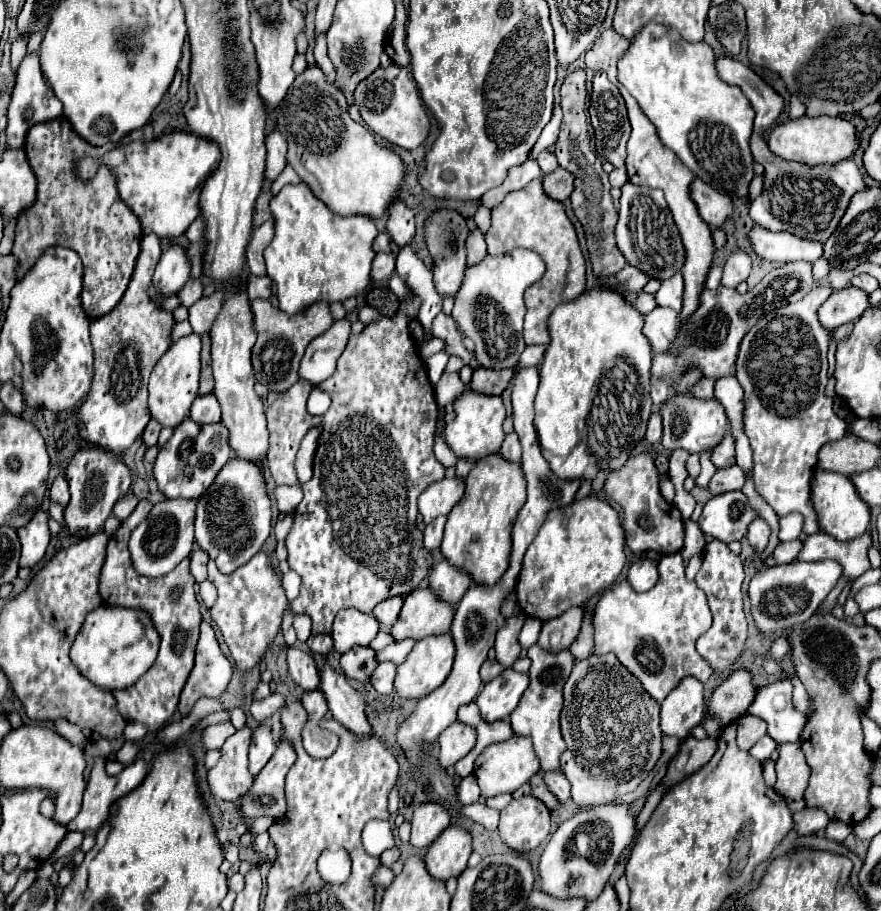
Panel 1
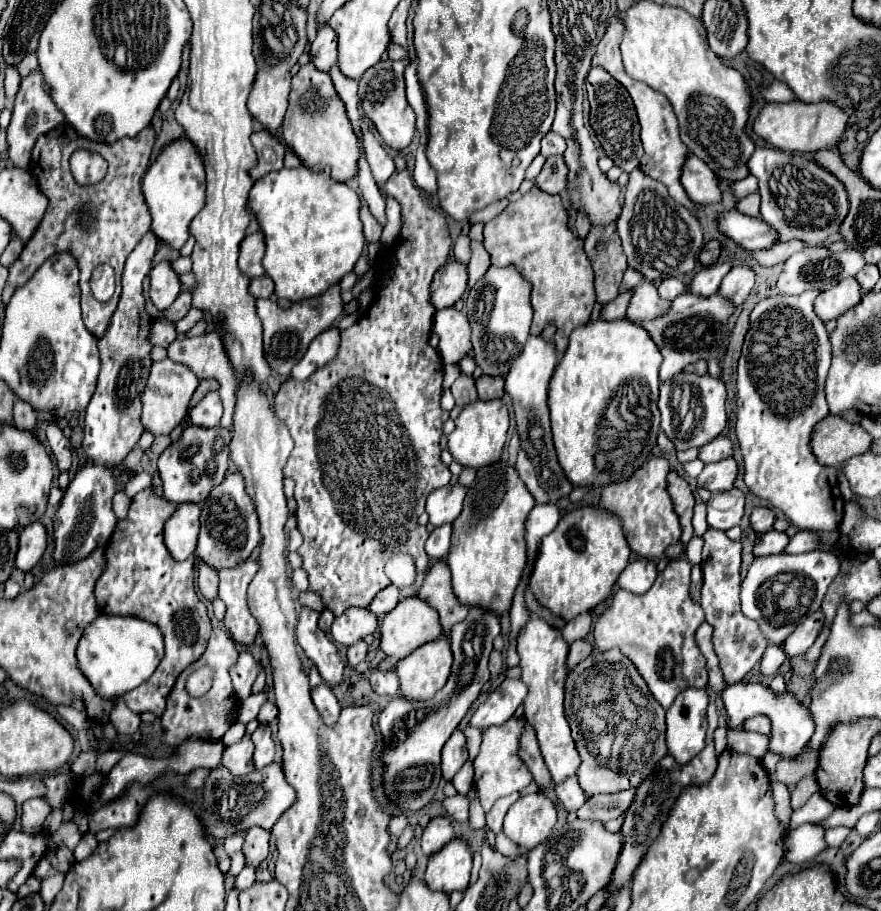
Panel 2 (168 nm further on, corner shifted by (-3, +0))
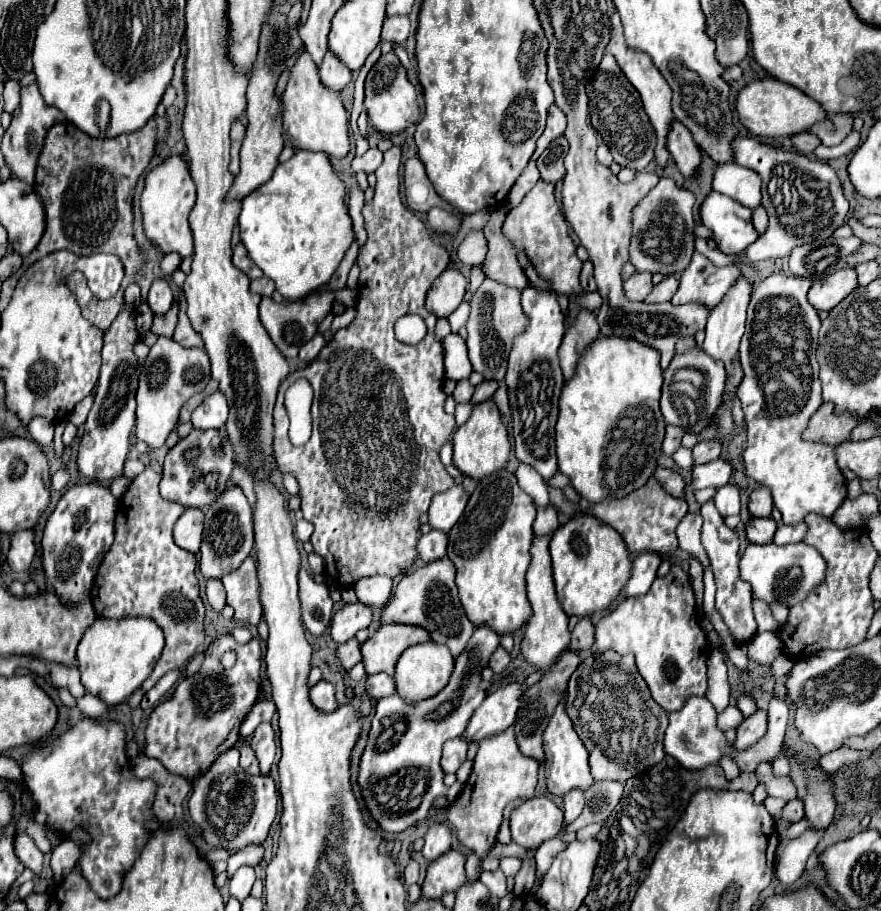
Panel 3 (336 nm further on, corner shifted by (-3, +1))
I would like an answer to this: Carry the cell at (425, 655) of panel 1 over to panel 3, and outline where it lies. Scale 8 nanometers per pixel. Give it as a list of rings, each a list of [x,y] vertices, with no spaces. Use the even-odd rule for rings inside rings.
[[[428,640],[424,644],[416,644],[416,646],[408,648],[400,656],[400,662],[396,664],[396,674],[394,674],[396,694],[400,698],[404,698],[404,702],[408,702],[408,704],[418,704],[426,698],[432,698],[448,684],[452,668],[454,668],[454,658],[446,646],[436,646],[436,642],[432,642],[432,640]]]

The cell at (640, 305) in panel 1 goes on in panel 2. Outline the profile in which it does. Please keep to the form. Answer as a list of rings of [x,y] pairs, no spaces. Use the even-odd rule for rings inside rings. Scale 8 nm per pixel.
[[[632,291],[620,293],[610,305],[606,305],[602,309],[602,317],[604,319],[620,319],[620,317],[626,317],[626,309],[628,309],[630,299],[632,299]]]

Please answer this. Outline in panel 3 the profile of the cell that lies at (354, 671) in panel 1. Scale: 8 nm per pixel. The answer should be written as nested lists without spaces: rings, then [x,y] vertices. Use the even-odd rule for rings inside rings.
[[[350,638],[348,642],[344,644],[338,644],[336,648],[336,656],[338,660],[342,662],[342,668],[344,670],[350,670],[352,666],[356,666],[362,658],[360,658],[360,644],[356,638]]]

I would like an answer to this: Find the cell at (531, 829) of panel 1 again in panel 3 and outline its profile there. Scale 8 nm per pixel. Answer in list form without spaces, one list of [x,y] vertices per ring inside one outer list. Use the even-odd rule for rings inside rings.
[[[546,796],[526,800],[510,816],[512,840],[528,850],[536,850],[544,840],[554,838],[562,826],[562,810]]]

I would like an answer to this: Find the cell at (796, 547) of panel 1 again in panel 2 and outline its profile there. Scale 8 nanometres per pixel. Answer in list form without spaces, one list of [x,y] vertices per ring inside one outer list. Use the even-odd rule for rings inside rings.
[[[768,531],[764,535],[758,535],[756,545],[754,545],[754,555],[756,557],[766,557],[766,555],[780,555],[784,553],[788,545],[788,535],[778,533],[778,531]]]

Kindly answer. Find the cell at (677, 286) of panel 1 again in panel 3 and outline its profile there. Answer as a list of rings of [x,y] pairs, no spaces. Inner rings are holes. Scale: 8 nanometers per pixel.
[[[666,276],[658,286],[652,288],[652,294],[648,294],[644,302],[670,302],[672,296],[676,294],[676,286],[678,286],[678,278]]]

